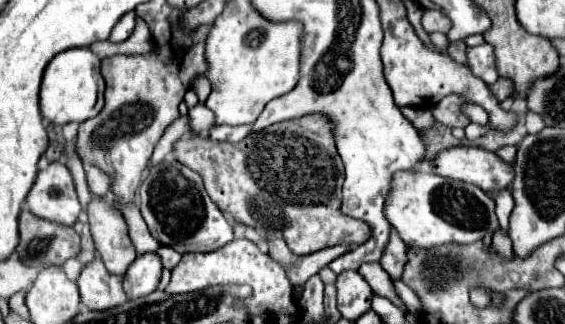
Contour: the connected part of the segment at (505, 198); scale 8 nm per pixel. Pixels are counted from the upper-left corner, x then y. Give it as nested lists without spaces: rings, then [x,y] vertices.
[[[505,188],[501,192],[497,192],[495,196],[495,204],[497,204],[497,218],[499,218],[499,224],[503,230],[509,228],[509,214],[513,210],[513,196],[511,192]]]

